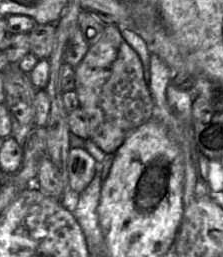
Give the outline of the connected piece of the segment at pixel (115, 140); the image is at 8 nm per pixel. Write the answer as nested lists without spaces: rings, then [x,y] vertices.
[[[104,25],[99,40],[89,46],[84,58],[75,68],[74,90],[78,96],[79,107],[86,112],[90,120],[90,140],[107,155],[114,154],[131,131],[152,118],[154,101],[144,79],[141,60],[123,39],[116,25]]]

